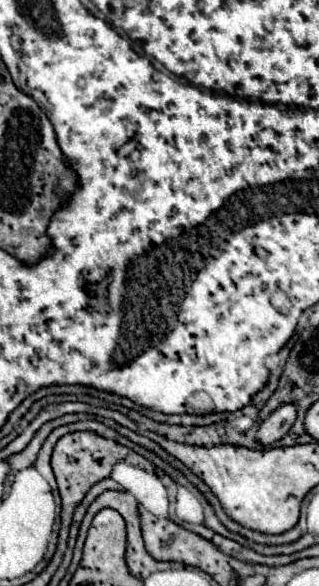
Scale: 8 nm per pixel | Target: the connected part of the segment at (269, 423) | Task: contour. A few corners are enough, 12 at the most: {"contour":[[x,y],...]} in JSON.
{"contour":[[277,407],[259,427],[257,441],[271,445],[293,427],[297,407]]}

